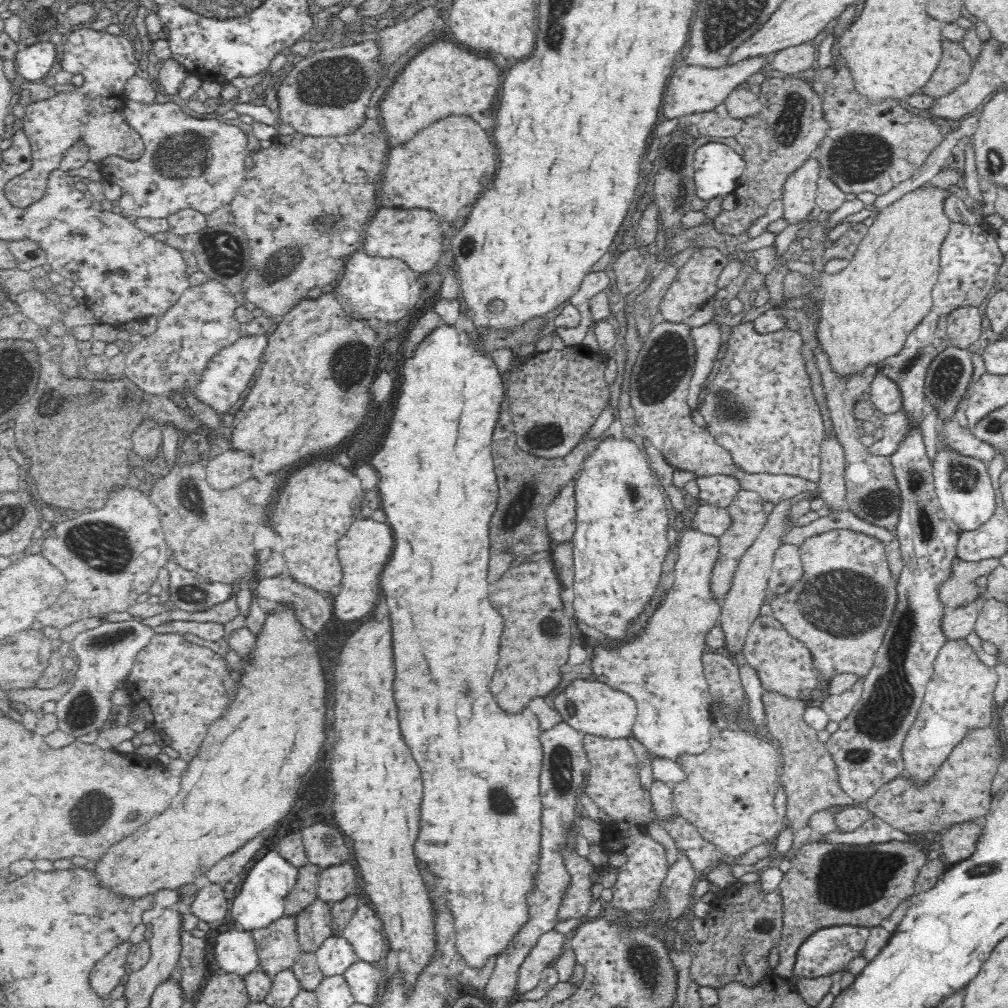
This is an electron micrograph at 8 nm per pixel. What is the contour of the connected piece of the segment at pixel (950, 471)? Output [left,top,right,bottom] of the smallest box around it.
[932,450,997,531]

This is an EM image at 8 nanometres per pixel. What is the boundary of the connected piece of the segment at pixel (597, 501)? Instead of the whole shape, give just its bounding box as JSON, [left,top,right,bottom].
[571,436,672,642]

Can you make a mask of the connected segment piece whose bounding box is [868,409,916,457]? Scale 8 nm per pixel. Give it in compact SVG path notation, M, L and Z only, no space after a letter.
M906 409L897 410L895 413L885 416L880 423L883 427L883 438L875 441L868 449L875 455L887 457L900 448L900 444L906 440L906 436L909 436L916 426L914 417Z

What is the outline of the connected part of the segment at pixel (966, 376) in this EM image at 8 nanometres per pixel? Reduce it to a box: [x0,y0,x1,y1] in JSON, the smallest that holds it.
[924,346,973,420]

